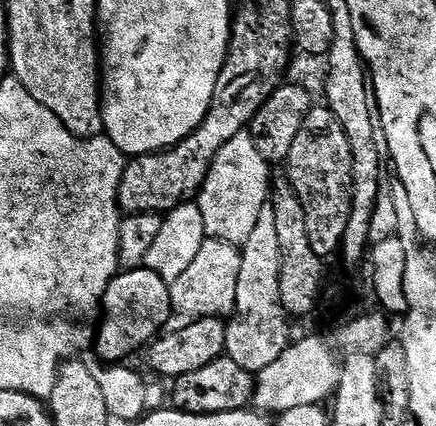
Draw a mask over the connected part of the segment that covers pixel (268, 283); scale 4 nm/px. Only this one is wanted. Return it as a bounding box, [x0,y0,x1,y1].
[225,205,290,376]

